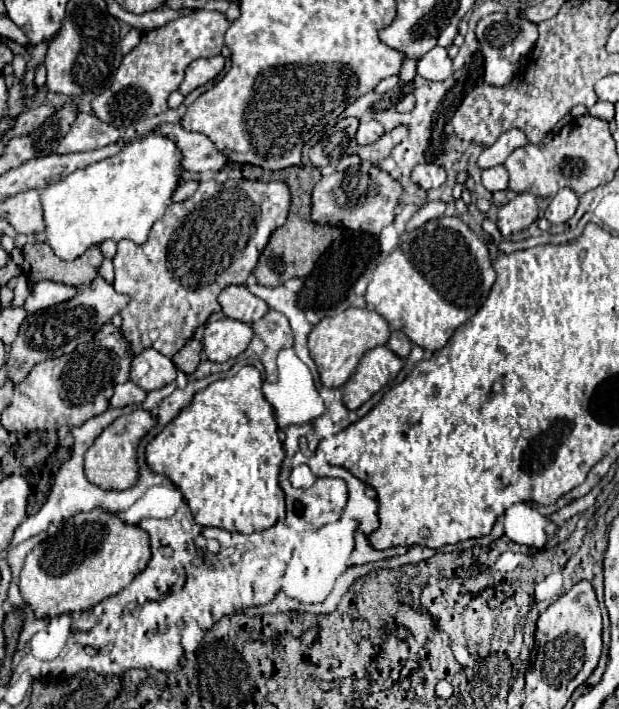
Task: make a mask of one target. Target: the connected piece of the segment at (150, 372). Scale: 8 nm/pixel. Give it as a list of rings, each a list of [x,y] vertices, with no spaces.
[[[147,348],[133,358],[131,380],[143,390],[151,392],[167,386],[177,376],[177,368],[171,358],[163,356],[155,348]]]

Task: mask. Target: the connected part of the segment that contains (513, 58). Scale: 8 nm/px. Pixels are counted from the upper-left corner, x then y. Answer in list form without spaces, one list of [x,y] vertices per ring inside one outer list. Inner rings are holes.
[[[489,14],[477,24],[477,40],[485,58],[485,82],[505,86],[515,76],[515,66],[523,54],[527,54],[537,42],[537,26],[525,18],[511,14]]]

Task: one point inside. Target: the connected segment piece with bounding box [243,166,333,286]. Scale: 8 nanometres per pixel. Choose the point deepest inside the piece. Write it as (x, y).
(292, 251)

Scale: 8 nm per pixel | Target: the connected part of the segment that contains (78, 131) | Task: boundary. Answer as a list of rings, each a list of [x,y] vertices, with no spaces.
[[[79,112],[69,134],[57,146],[57,154],[89,152],[89,150],[103,148],[107,144],[115,144],[117,140],[119,140],[117,128],[97,120],[97,116],[93,116],[93,114]]]

